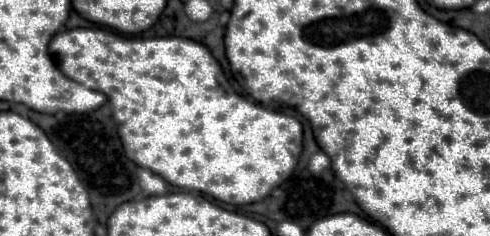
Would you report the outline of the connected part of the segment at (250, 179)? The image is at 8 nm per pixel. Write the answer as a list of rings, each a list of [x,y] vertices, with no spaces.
[[[75,28],[75,30],[55,34],[51,44],[49,44],[49,52],[53,52],[61,72],[67,78],[71,78],[71,80],[75,80],[75,82],[79,82],[79,84],[83,84],[91,90],[97,90],[97,92],[101,92],[109,98],[109,106],[111,106],[111,112],[113,112],[113,120],[117,124],[117,134],[121,136],[121,144],[125,148],[125,156],[129,156],[129,160],[133,160],[137,166],[155,172],[157,176],[161,176],[171,186],[195,190],[195,192],[211,196],[219,202],[241,206],[241,204],[251,204],[251,202],[263,200],[275,186],[279,186],[283,180],[287,180],[291,176],[293,168],[297,166],[297,160],[299,160],[301,148],[303,148],[303,126],[301,126],[301,122],[293,116],[269,110],[265,106],[259,106],[259,104],[235,94],[231,90],[227,78],[223,76],[217,60],[199,42],[193,42],[189,38],[177,38],[177,36],[175,38],[127,38],[127,36],[103,30],[103,28]]]

